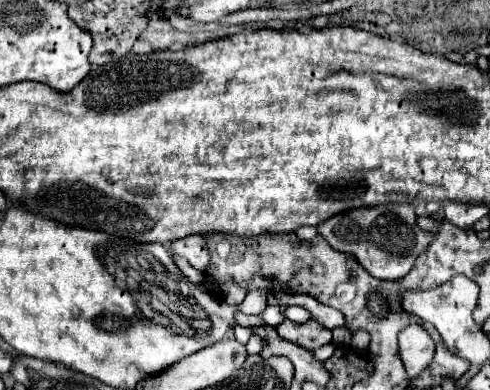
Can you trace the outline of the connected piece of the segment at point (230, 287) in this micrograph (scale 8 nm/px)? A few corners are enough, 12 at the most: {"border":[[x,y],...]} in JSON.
{"border":[[234,281],[226,283],[224,299],[232,305],[244,301],[247,291]]}

